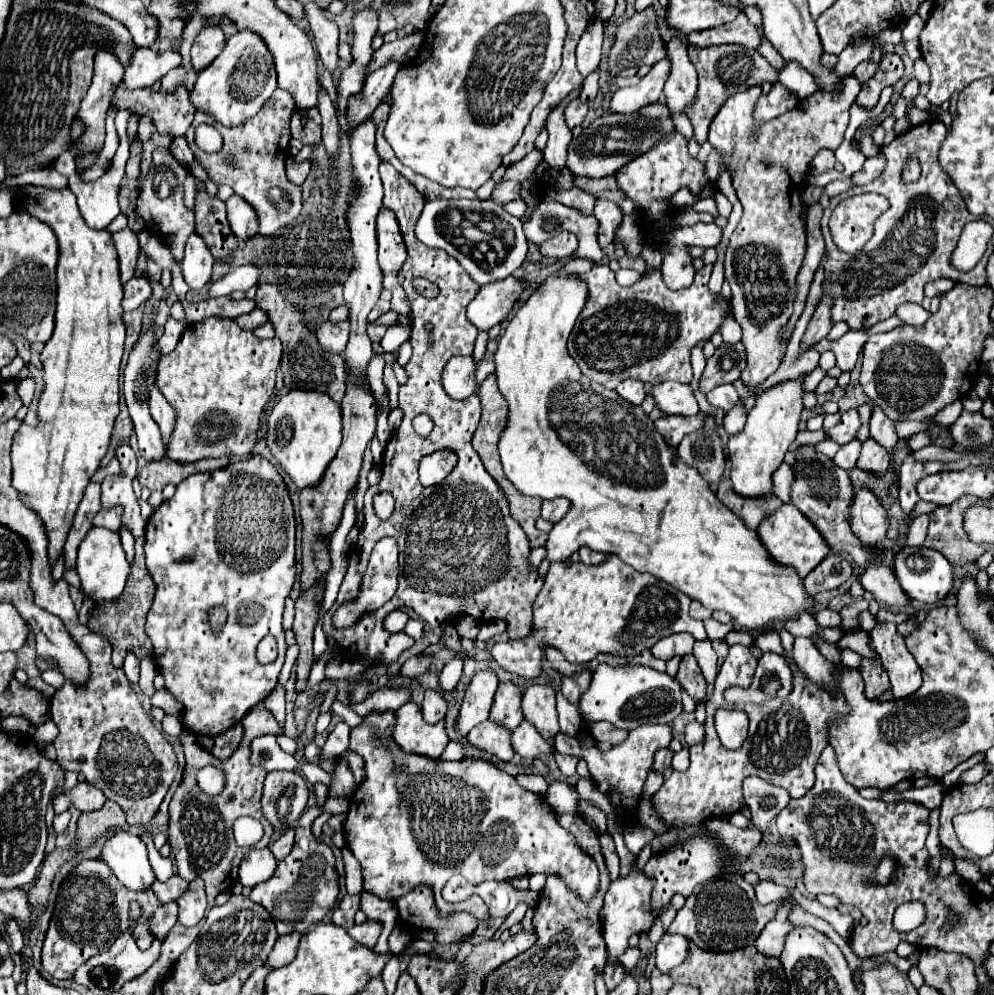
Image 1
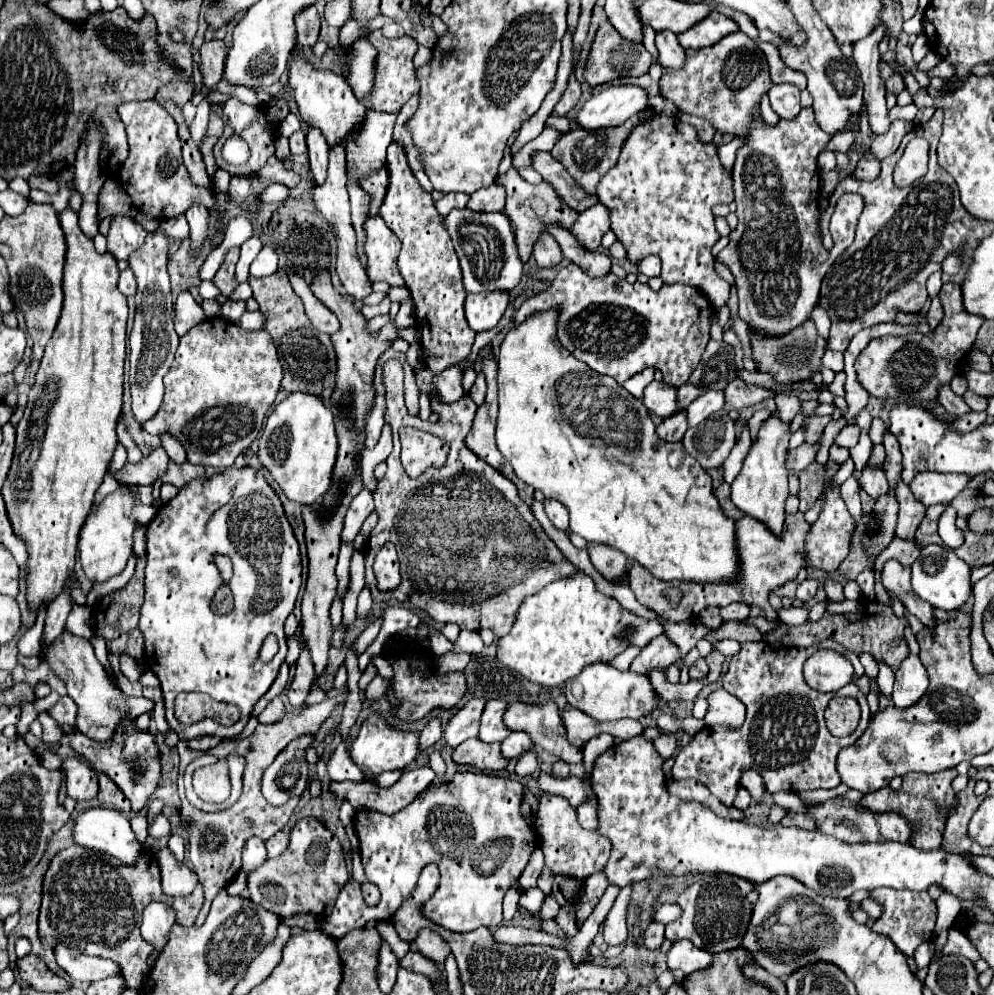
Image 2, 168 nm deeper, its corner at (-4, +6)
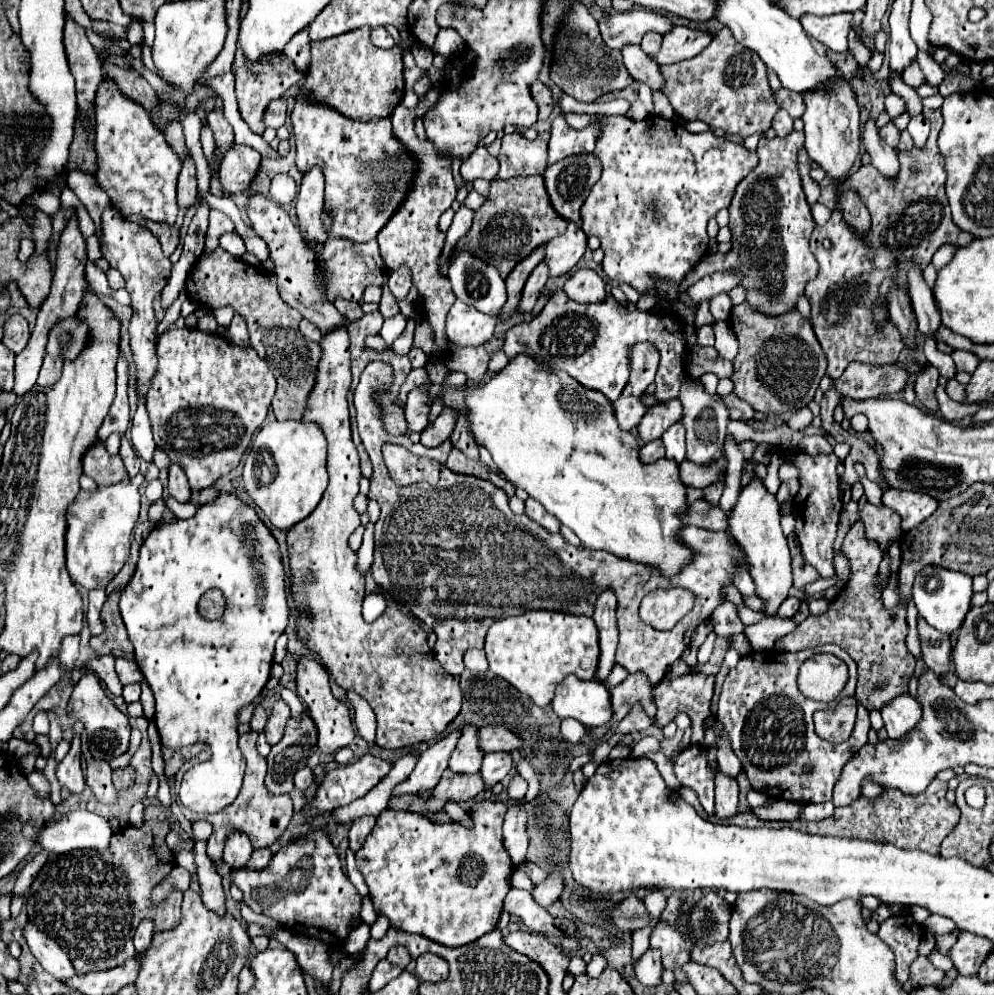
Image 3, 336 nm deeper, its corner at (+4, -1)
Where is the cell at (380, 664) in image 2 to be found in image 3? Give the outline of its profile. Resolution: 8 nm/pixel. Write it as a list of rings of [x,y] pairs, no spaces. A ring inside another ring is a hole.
[[[249,731],[245,735],[239,737],[239,749],[247,761],[247,769],[245,769],[245,779],[243,779],[243,787],[237,795],[237,799],[225,807],[221,813],[209,815],[209,823],[213,825],[213,835],[207,841],[207,857],[211,861],[221,861],[223,859],[223,849],[225,843],[229,839],[231,833],[243,831],[253,847],[267,847],[273,845],[273,841],[277,841],[281,837],[281,833],[287,829],[291,817],[293,817],[293,805],[291,805],[291,797],[289,795],[267,795],[265,785],[263,785],[263,777],[267,771],[267,759],[259,755],[257,751],[257,733]]]

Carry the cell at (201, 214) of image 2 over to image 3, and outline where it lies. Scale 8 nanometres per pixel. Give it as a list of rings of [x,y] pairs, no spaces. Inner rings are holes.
[[[189,157],[183,163],[183,169],[179,173],[179,187],[177,187],[177,205],[179,209],[189,209],[197,201],[197,181],[195,181],[195,165]]]

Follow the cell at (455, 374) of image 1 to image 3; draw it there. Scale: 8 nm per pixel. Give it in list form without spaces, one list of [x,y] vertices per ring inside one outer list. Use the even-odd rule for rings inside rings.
[[[413,389],[407,395],[407,405],[405,405],[405,415],[407,415],[407,423],[411,431],[421,433],[427,423],[429,423],[429,413],[431,413],[431,405],[427,403],[427,399],[431,399],[429,389]]]

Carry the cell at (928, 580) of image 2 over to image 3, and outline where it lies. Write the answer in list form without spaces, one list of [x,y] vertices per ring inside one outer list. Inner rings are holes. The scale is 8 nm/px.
[[[925,565],[913,583],[913,601],[917,605],[919,615],[935,629],[943,631],[943,633],[951,633],[957,627],[961,627],[967,611],[969,611],[969,603],[971,603],[971,577],[963,575],[959,571],[951,571],[945,567],[935,567],[935,565]]]

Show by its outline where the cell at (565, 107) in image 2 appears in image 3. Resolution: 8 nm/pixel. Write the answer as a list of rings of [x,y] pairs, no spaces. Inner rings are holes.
[[[533,83],[533,95],[535,95],[535,101],[539,105],[539,119],[547,119],[555,107],[555,99],[553,99],[553,93],[551,89],[545,85],[545,83]]]

